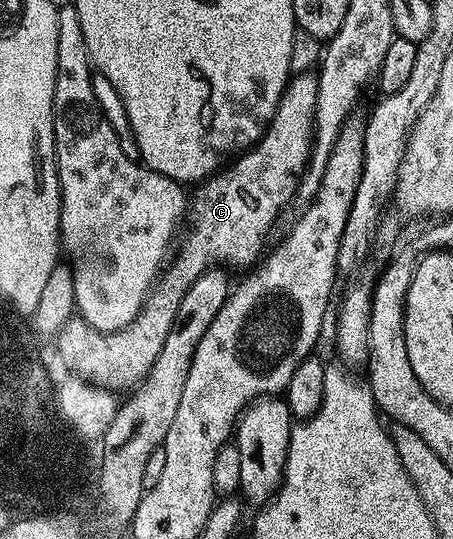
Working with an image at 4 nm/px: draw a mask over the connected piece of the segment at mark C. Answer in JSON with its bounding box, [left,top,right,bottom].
[57,73,319,389]

